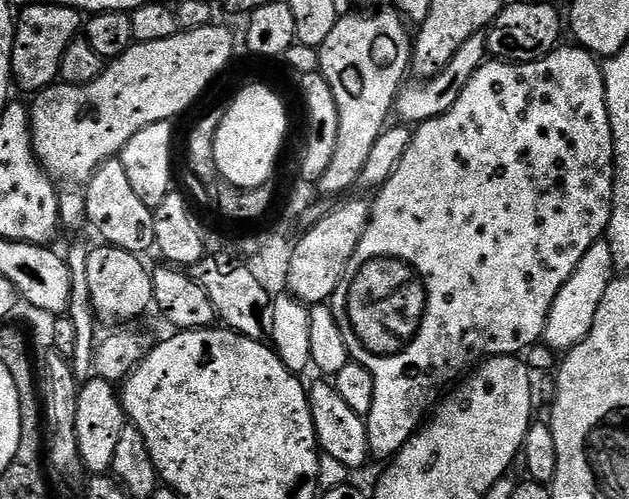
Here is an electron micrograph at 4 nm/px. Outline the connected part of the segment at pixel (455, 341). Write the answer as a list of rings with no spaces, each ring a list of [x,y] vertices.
[[[558,46],[554,48],[551,54],[547,54],[541,60],[527,62],[526,64],[508,64],[506,60],[486,59],[485,63],[482,64],[479,71],[475,74],[475,78],[471,78],[471,82],[467,82],[467,86],[463,86],[463,94],[459,94],[459,99],[455,102],[455,106],[451,106],[449,112],[416,125],[411,138],[411,146],[407,146],[407,154],[403,154],[399,166],[391,174],[391,178],[387,178],[387,182],[381,185],[376,193],[376,196],[378,195],[377,201],[375,199],[372,201],[369,225],[355,250],[355,254],[351,258],[351,262],[347,266],[347,270],[343,274],[343,278],[339,282],[339,286],[333,291],[331,307],[335,314],[335,322],[339,322],[339,330],[343,330],[343,342],[347,342],[350,361],[363,366],[367,370],[367,374],[371,374],[371,378],[375,378],[375,402],[367,415],[369,450],[374,457],[385,456],[384,458],[392,458],[396,456],[402,446],[412,438],[413,433],[422,427],[423,421],[430,415],[431,409],[442,399],[446,389],[458,379],[456,376],[460,372],[466,371],[465,373],[468,373],[478,362],[484,361],[491,356],[521,354],[524,348],[531,347],[536,340],[540,341],[545,334],[545,324],[549,320],[549,311],[555,302],[555,294],[559,294],[559,290],[563,290],[567,278],[571,278],[571,274],[575,274],[579,262],[583,262],[583,254],[587,254],[587,250],[591,250],[591,246],[598,244],[609,231],[609,219],[613,213],[613,131],[611,130],[609,111],[605,101],[605,73],[598,57],[588,52],[587,49],[580,46],[565,47]]]

